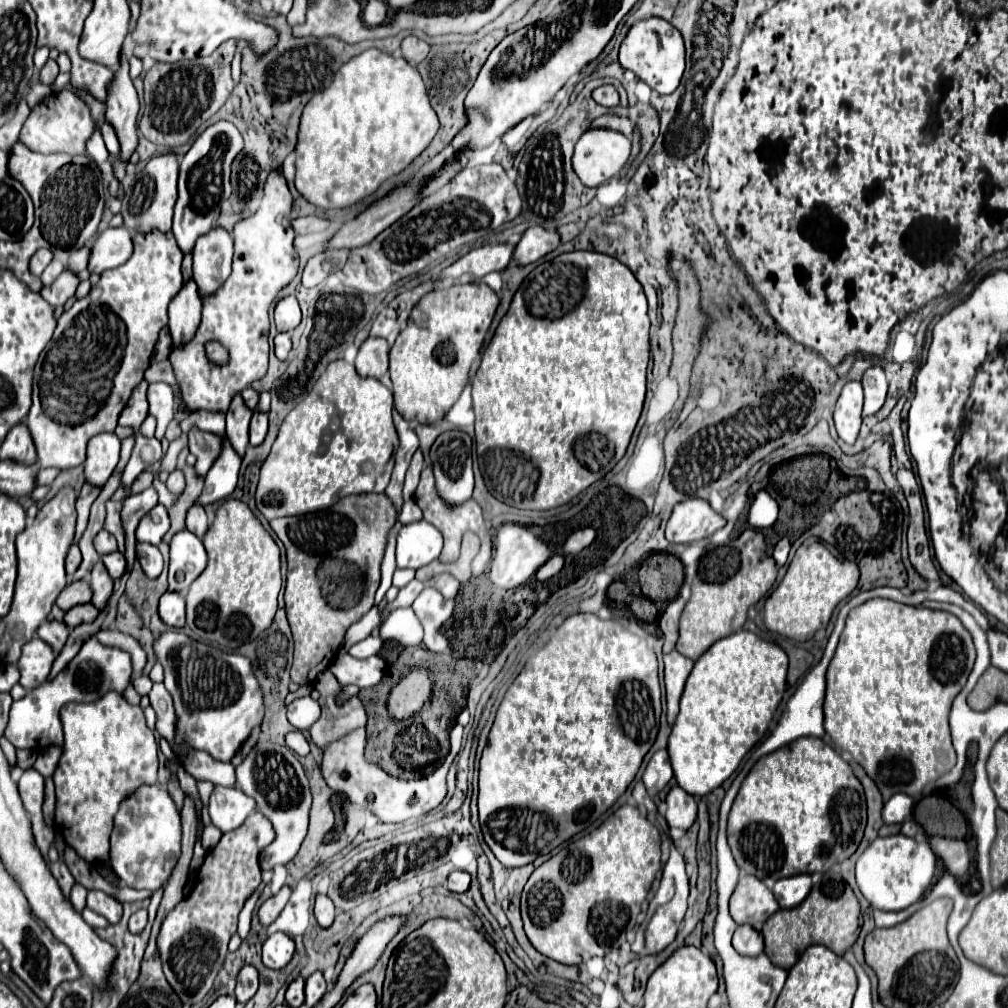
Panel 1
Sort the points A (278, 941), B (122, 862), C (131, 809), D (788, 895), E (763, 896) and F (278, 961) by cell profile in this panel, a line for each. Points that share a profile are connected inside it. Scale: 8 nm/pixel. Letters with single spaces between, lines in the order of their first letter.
A F
B C
D
E

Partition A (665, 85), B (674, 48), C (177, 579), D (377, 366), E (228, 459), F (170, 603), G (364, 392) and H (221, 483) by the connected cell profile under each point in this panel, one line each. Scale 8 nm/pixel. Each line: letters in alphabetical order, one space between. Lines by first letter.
A B
C
D
E H
F
G

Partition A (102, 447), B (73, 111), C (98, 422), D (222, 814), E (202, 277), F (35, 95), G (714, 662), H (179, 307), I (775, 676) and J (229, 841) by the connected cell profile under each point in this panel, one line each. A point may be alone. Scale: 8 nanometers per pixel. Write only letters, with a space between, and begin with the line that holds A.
A
B
C
D
E
F
G I
H
J

